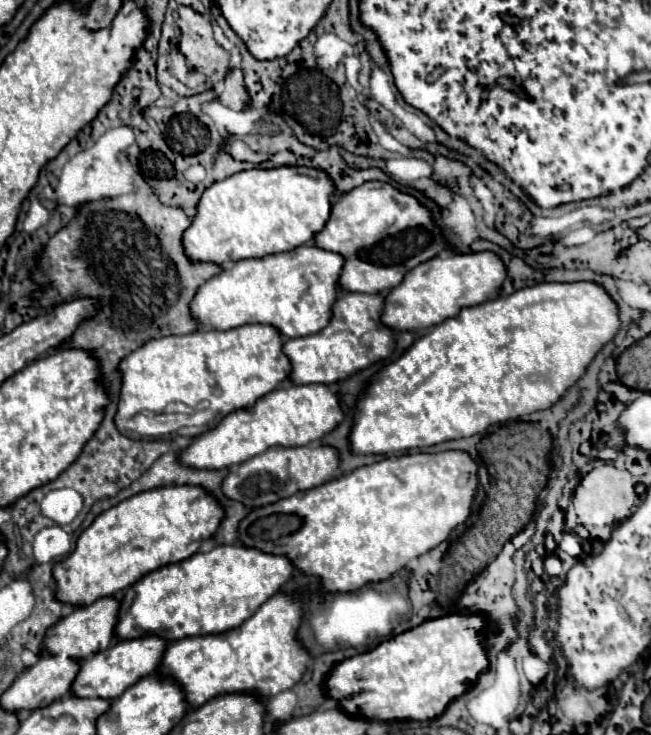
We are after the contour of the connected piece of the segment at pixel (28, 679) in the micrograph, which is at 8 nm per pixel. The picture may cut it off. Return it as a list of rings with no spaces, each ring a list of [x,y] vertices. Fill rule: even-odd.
[[[43,655],[33,667],[25,669],[15,683],[3,693],[1,707],[7,711],[21,711],[21,709],[37,709],[45,707],[65,695],[71,693],[71,685],[79,673],[79,661],[71,657],[57,657],[57,655]]]

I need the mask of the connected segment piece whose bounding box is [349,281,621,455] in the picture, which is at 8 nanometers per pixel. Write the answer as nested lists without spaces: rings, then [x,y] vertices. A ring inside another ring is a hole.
[[[593,281],[541,283],[541,285],[519,289],[513,295],[497,297],[497,299],[485,301],[475,307],[465,307],[465,309],[461,309],[461,313],[455,319],[451,317],[451,319],[435,325],[427,335],[417,339],[407,353],[403,353],[397,361],[383,367],[371,379],[371,385],[363,393],[357,413],[355,413],[355,425],[349,435],[351,449],[353,449],[353,453],[369,455],[369,453],[391,453],[391,451],[403,451],[403,449],[415,449],[415,447],[429,447],[429,445],[437,445],[447,439],[461,439],[461,437],[471,437],[475,433],[485,433],[495,423],[505,423],[509,419],[517,419],[517,417],[523,417],[523,415],[529,415],[535,411],[545,411],[545,409],[553,407],[557,401],[561,401],[565,391],[581,379],[581,373],[587,371],[587,367],[595,359],[595,355],[607,343],[613,341],[613,337],[619,331],[619,325],[621,325],[621,319],[619,319],[617,303],[611,299],[611,295],[605,291],[605,287],[601,283],[593,283]]]

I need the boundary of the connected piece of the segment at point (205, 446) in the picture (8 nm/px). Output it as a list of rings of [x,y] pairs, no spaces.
[[[283,385],[261,397],[251,409],[227,415],[215,429],[199,435],[181,453],[181,461],[195,469],[223,469],[239,465],[271,447],[297,447],[321,441],[343,421],[339,395],[329,385]]]

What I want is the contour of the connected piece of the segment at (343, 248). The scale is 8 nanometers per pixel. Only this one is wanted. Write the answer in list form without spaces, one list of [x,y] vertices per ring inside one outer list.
[[[369,181],[345,193],[345,197],[333,205],[331,219],[327,221],[325,229],[315,235],[315,245],[345,257],[345,267],[339,283],[343,289],[357,293],[387,293],[389,289],[401,283],[401,277],[405,277],[409,269],[451,251],[449,243],[445,241],[445,233],[441,225],[437,225],[433,219],[433,211],[429,207],[423,207],[417,201],[417,197],[409,193],[401,193],[391,183],[383,183],[383,181]]]

